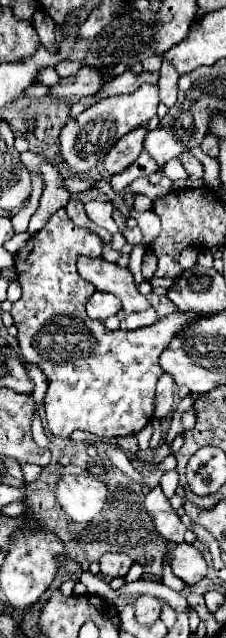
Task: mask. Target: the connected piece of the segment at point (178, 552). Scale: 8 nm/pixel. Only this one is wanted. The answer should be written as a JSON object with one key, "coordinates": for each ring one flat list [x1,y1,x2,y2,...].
{"coordinates":[[177,544,175,550,169,552,169,560,175,576,179,576,185,584,195,584,207,574,207,560,203,552,193,544]]}

